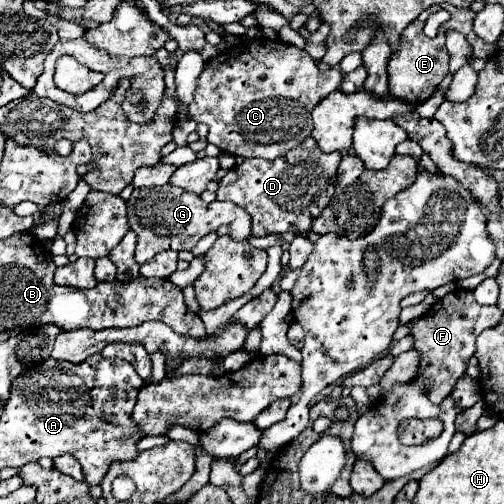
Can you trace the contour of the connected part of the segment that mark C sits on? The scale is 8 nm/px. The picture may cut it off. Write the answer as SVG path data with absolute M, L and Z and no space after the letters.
M243 40L221 52L219 56L205 62L201 76L197 78L197 88L191 102L191 118L209 126L207 140L219 150L245 156L245 158L265 158L275 160L287 150L297 148L307 136L311 136L313 108L339 88L343 74L339 68L319 70L317 62L305 52L291 44L279 40Z

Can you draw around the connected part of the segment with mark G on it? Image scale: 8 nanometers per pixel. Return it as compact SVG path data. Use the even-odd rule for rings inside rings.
M165 184L153 188L135 188L131 198L127 200L127 218L131 230L137 234L137 250L135 258L139 264L145 264L155 254L163 250L191 250L205 234L215 232L219 226L229 226L229 236L237 242L247 240L251 236L251 216L233 202L203 202L197 194L191 194L183 188Z

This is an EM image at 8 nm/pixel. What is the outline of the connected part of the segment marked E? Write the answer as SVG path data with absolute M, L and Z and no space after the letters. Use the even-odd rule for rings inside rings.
M429 10L421 12L421 16L405 28L399 50L393 52L389 60L389 68L387 68L391 96L411 102L411 104L421 104L427 98L431 98L437 86L441 84L441 80L449 73L449 52L445 48L445 34L439 32L437 38L427 38L423 34L423 26L429 14L431 14Z

